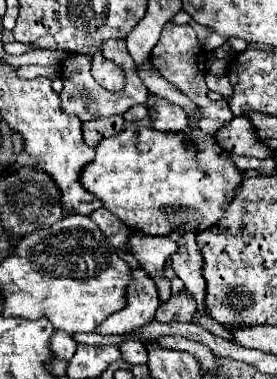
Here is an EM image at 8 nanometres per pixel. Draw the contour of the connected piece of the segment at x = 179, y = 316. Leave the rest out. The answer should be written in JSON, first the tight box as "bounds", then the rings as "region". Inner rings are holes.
{"bounds":[156,290,196,322],"region":[[[182,290],[178,296],[172,296],[168,302],[164,302],[158,312],[156,312],[156,320],[160,322],[192,322],[196,314],[196,304],[194,298]]]}

